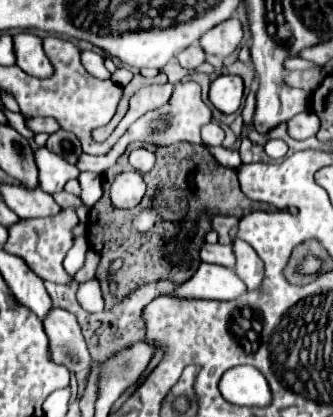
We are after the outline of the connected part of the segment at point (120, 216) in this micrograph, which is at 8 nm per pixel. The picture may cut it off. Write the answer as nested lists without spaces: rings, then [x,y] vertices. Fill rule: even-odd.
[[[180,142],[164,148],[154,146],[152,152],[156,154],[156,166],[150,170],[150,174],[142,174],[146,184],[150,184],[146,192],[144,208],[148,208],[148,200],[150,200],[150,206],[160,214],[160,218],[150,232],[142,234],[132,226],[132,218],[142,210],[142,206],[134,210],[116,210],[110,204],[108,194],[104,192],[102,198],[90,208],[88,240],[90,240],[90,248],[100,254],[100,266],[96,270],[96,278],[102,286],[104,304],[108,310],[146,282],[158,278],[170,278],[176,284],[182,284],[184,280],[188,280],[188,276],[192,276],[192,272],[196,272],[200,264],[198,258],[200,244],[204,244],[204,236],[212,230],[214,216],[226,214],[226,216],[242,218],[252,210],[268,212],[268,208],[272,208],[270,204],[248,200],[238,186],[236,170],[218,164],[218,160],[210,154],[208,146],[204,144],[196,146],[196,144]],[[190,172],[194,172],[196,176],[196,190],[192,190],[188,184]],[[116,258],[122,258],[124,266],[114,276],[118,290],[116,294],[112,294],[108,288],[106,272],[108,272],[108,264]]]

